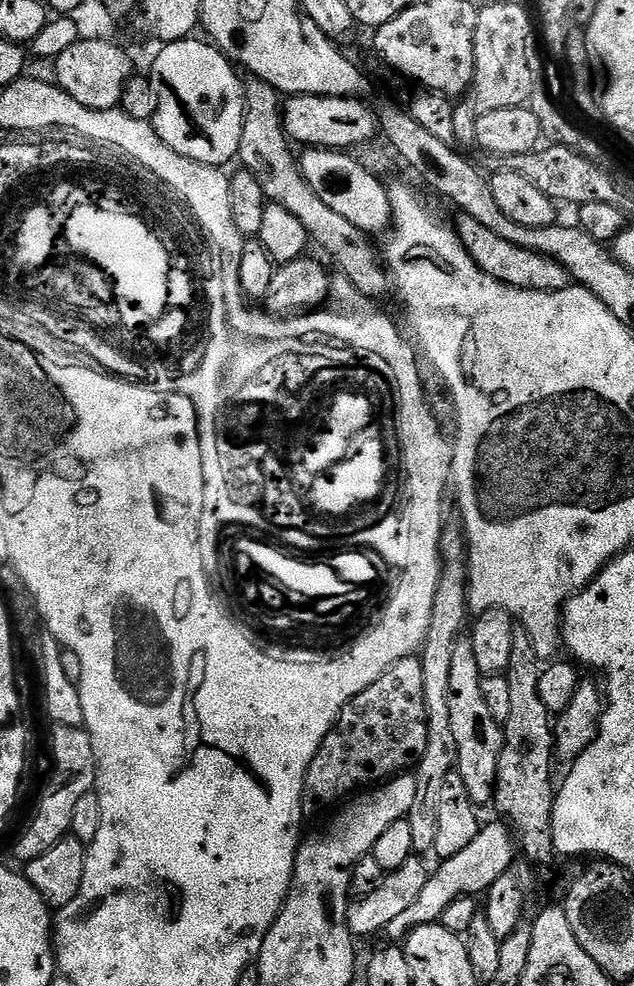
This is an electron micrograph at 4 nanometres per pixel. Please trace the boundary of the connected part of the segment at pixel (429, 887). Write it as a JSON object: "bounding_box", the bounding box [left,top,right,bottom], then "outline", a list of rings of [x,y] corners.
{"bounding_box":[386,822,518,942],"outline":[[[504,822],[500,824],[485,823],[480,829],[478,838],[466,846],[454,858],[446,858],[437,863],[437,868],[429,875],[426,886],[422,889],[422,894],[418,894],[418,902],[413,902],[386,930],[389,941],[400,942],[405,936],[409,936],[418,926],[435,924],[440,921],[446,906],[450,906],[459,896],[470,896],[473,898],[487,893],[489,888],[506,874],[509,868],[513,867],[515,856],[518,856],[517,849],[514,847],[514,836],[510,831],[509,825]]]}

